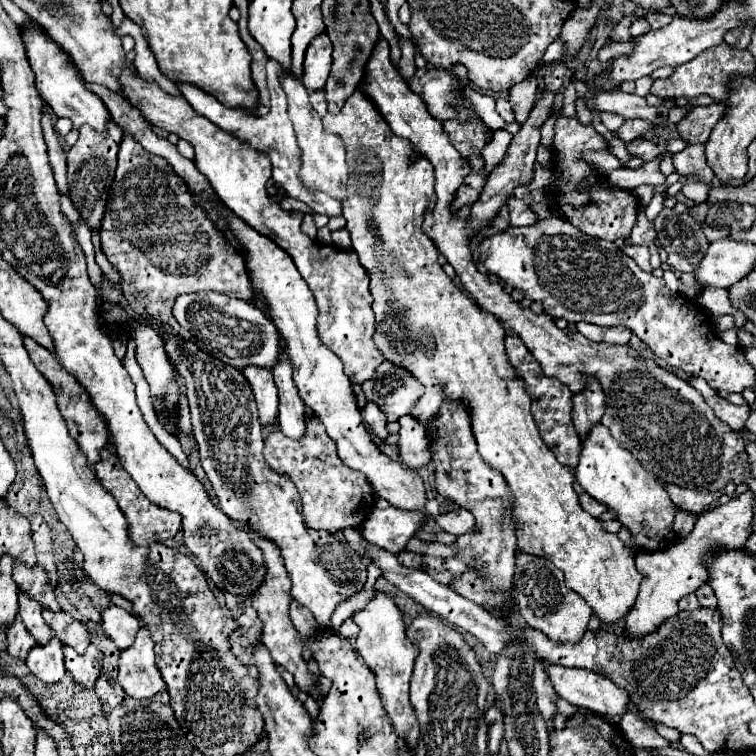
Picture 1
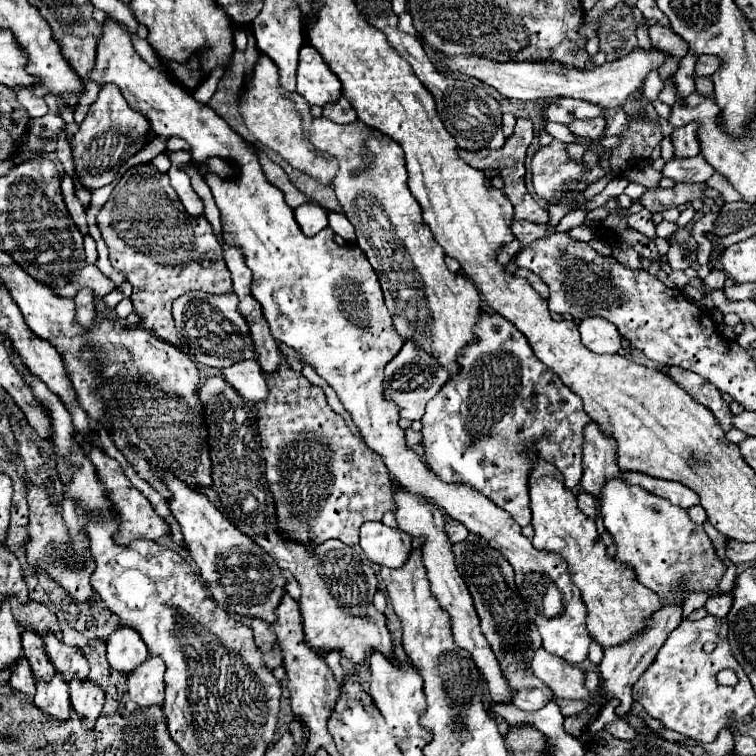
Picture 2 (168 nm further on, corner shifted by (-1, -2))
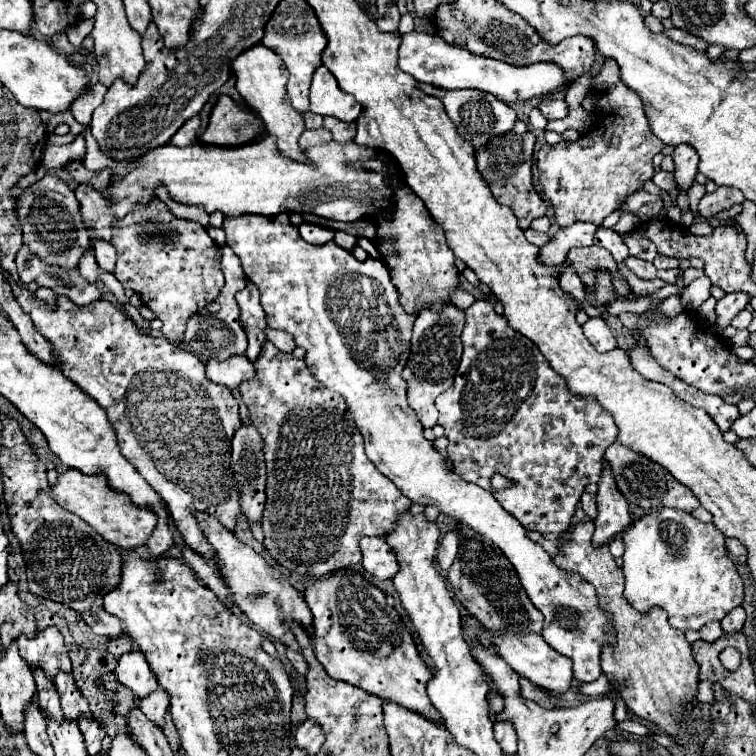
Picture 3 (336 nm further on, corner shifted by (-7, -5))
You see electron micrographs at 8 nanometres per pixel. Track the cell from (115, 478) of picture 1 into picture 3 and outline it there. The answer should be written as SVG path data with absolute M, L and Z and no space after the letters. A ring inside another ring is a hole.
M66 470L58 476L58 482L54 488L50 488L52 498L62 504L72 514L80 516L84 522L88 522L104 540L120 546L120 548L138 548L148 542L152 536L158 516L156 512L150 512L148 506L140 508L136 506L128 494L122 494L118 490L112 490L108 484L108 478L104 474L82 474L76 470Z

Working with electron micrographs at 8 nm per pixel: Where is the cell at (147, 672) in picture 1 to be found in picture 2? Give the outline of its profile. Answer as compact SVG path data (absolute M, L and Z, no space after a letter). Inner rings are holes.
M148 657L142 669L136 669L128 677L128 695L140 707L162 705L164 701L164 661L160 657Z

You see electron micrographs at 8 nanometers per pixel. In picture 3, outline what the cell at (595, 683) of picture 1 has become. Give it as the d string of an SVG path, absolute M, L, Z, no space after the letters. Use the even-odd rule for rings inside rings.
M484 632L482 636L484 644L494 644L496 652L520 674L526 676L528 680L532 680L534 684L538 684L540 688L546 688L554 694L564 694L570 690L570 682L572 682L572 666L570 660L562 654L558 654L556 650L552 650L544 638L540 634L504 634L504 636L492 636L492 632Z

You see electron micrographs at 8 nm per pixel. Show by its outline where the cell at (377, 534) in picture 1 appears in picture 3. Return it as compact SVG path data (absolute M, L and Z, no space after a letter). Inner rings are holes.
M366 536L364 540L360 540L360 548L364 570L374 578L388 580L398 572L398 560L390 544L386 542L386 536Z

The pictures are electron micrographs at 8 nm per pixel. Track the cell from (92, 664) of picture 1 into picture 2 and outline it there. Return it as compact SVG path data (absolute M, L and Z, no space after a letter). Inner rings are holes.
M72 681L70 683L70 701L78 717L84 721L84 727L92 729L96 719L102 713L102 705L104 705L102 689L90 681Z

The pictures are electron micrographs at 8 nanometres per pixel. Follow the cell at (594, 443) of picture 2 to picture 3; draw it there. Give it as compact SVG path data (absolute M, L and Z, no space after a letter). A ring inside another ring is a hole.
M602 460L602 476L598 482L598 516L594 520L596 530L592 536L594 544L606 544L614 534L622 532L624 526L630 524L632 514L628 508L628 502L624 500L624 494L616 488L616 480L612 476L612 470L608 468L608 462Z

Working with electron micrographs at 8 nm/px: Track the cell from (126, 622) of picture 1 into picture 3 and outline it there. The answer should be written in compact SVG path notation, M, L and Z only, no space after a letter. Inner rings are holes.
M130 650L118 658L116 676L124 686L134 690L136 698L144 698L158 688L158 680L150 670L146 656L138 650Z

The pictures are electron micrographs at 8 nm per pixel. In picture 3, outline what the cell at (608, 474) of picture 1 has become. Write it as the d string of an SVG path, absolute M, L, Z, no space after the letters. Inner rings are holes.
M662 508L658 512L650 512L638 520L632 520L620 536L624 542L624 596L638 612L648 612L652 606L660 606L668 612L670 624L674 628L700 630L706 622L722 620L732 608L742 604L742 578L738 576L736 566L728 556L728 550L724 546L724 534L714 528L712 522L704 524L696 520L690 512L678 508Z

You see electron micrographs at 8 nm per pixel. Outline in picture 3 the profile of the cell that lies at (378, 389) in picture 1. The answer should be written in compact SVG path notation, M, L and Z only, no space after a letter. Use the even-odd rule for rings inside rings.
M448 306L440 314L432 310L420 312L412 332L412 352L408 364L404 366L404 380L408 384L408 404L418 414L418 420L424 428L432 428L438 418L438 410L434 408L434 400L452 386L456 376L456 368L462 356L462 342L460 334L464 328L464 312Z

